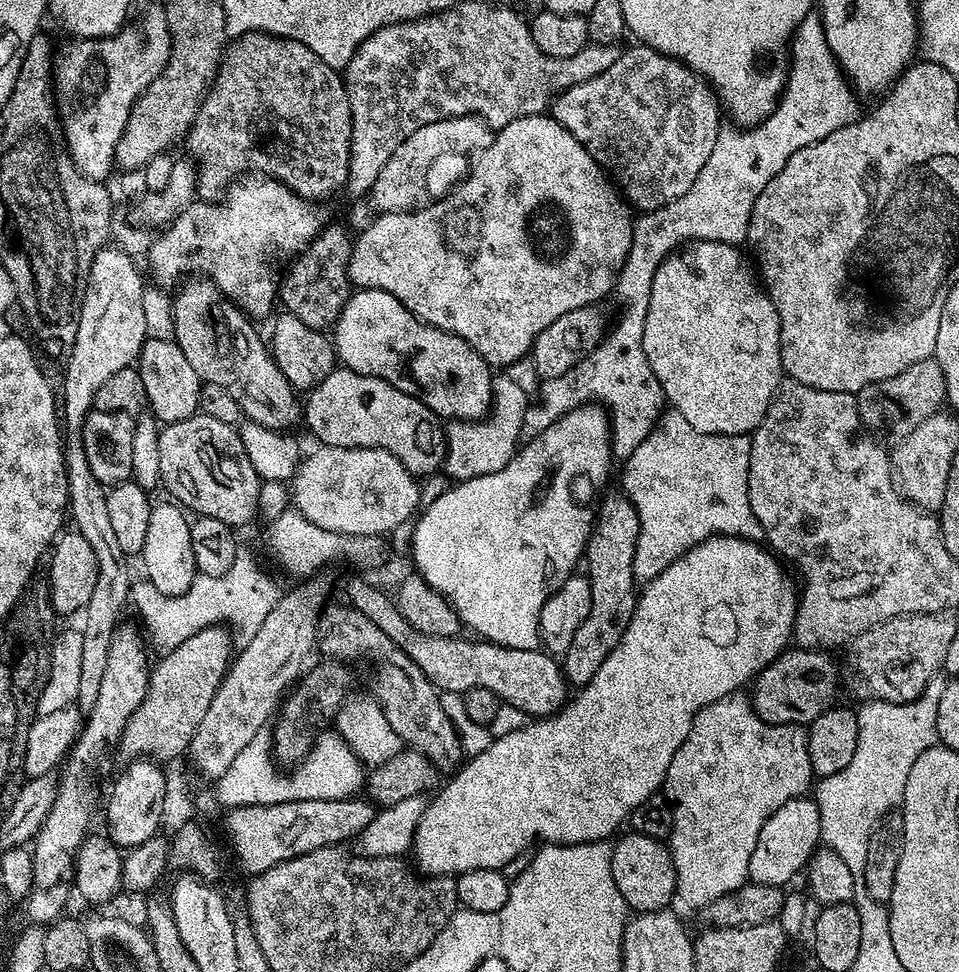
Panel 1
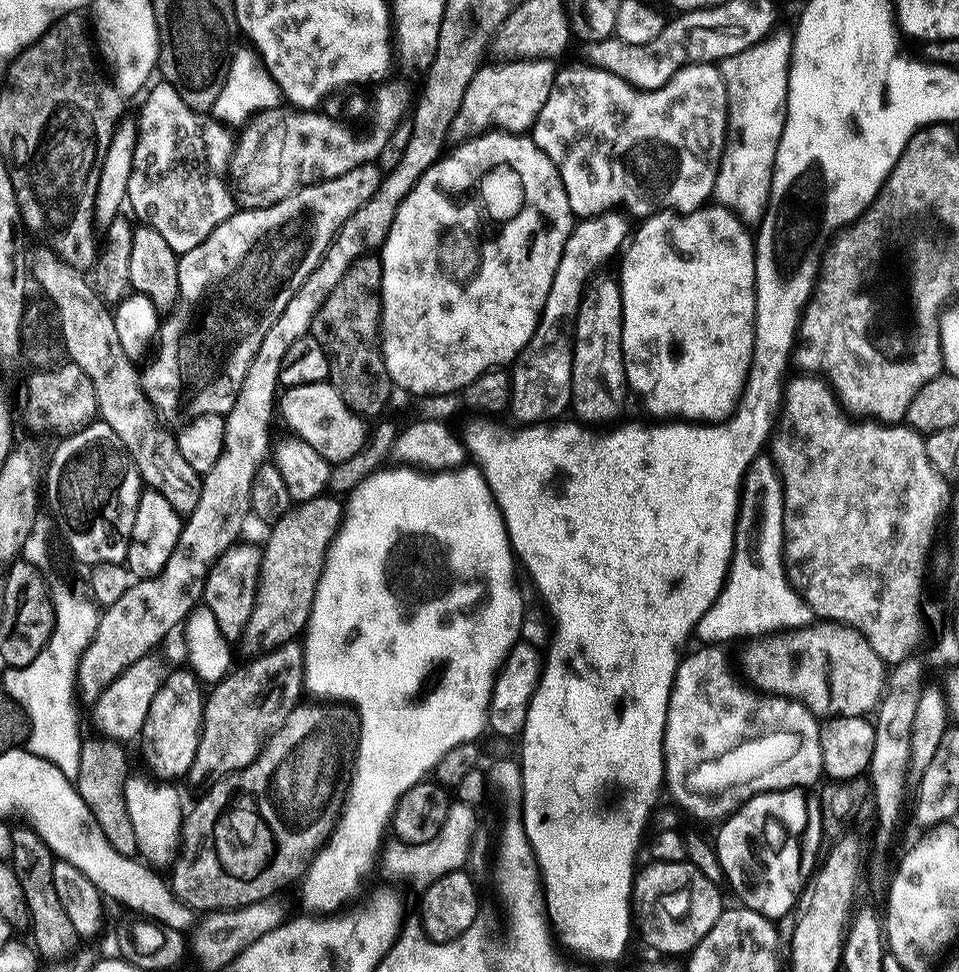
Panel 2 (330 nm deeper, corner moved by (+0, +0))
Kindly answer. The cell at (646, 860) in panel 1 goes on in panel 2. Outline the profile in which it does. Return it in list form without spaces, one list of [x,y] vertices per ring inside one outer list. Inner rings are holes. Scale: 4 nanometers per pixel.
[[[648,862],[635,873],[632,881],[632,899],[630,907],[634,917],[634,928],[640,936],[656,952],[669,952],[676,956],[679,952],[691,953],[710,934],[714,922],[718,922],[721,912],[726,907],[726,901],[720,897],[718,884],[706,878],[702,871],[687,862]]]

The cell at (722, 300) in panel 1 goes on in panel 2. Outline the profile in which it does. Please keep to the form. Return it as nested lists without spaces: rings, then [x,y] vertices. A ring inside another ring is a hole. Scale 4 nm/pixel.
[[[705,206],[695,208],[692,212],[659,212],[653,216],[647,217],[643,221],[644,224],[640,229],[631,233],[630,239],[627,241],[626,247],[623,249],[622,257],[624,261],[620,264],[620,276],[618,275],[618,283],[620,286],[620,297],[622,298],[622,354],[624,355],[624,373],[628,379],[628,387],[633,393],[640,395],[640,400],[644,403],[644,408],[652,416],[660,416],[656,418],[675,418],[680,422],[724,422],[736,411],[740,397],[744,395],[744,384],[748,381],[748,372],[752,368],[752,351],[754,350],[754,338],[756,337],[756,245],[753,237],[750,235],[749,229],[744,223],[736,217],[728,208],[719,206]]]

